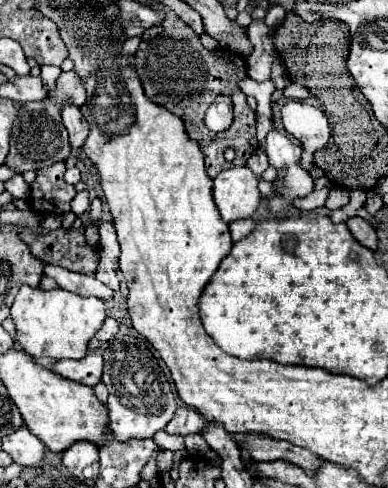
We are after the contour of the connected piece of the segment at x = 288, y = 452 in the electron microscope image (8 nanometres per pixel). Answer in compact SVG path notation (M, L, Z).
M244 434L244 450L250 452L254 462L272 462L272 460L284 460L290 462L298 468L302 468L304 472L312 472L318 470L322 466L322 458L318 458L316 454L312 454L310 450L298 448L290 442L282 442L282 440L272 440L268 436L256 436L256 434Z

